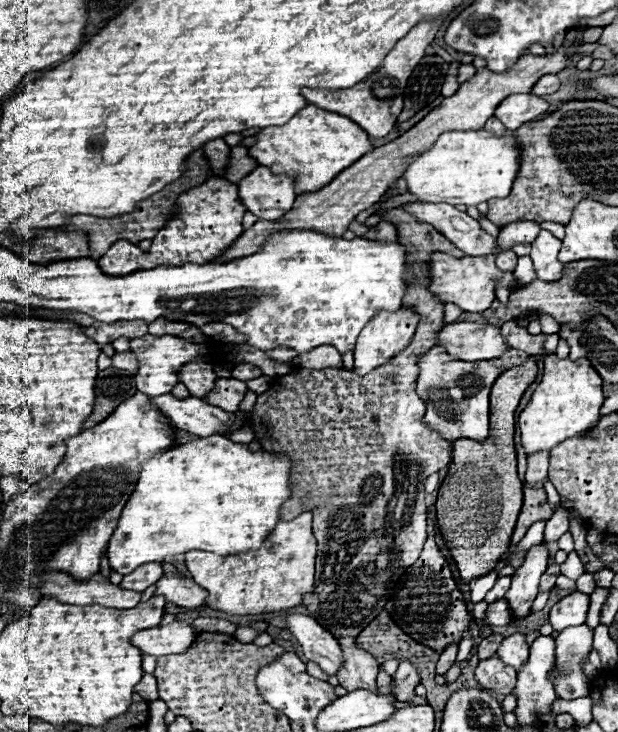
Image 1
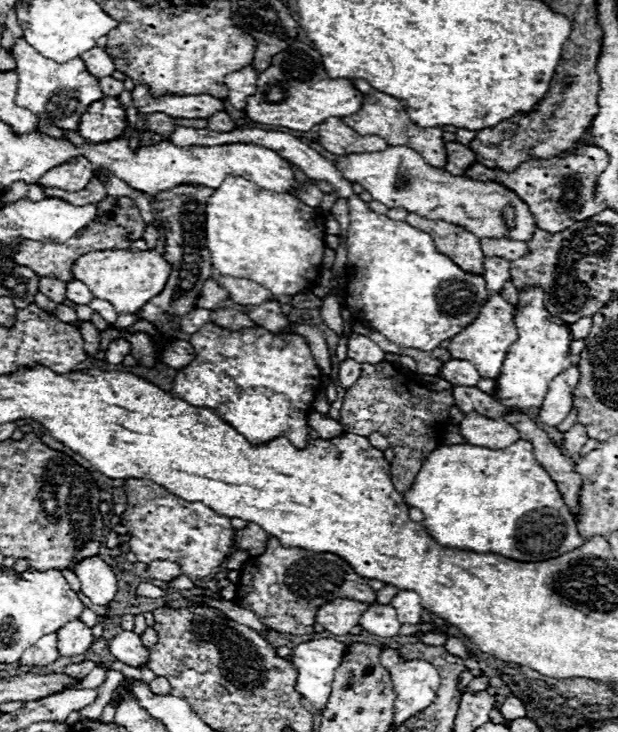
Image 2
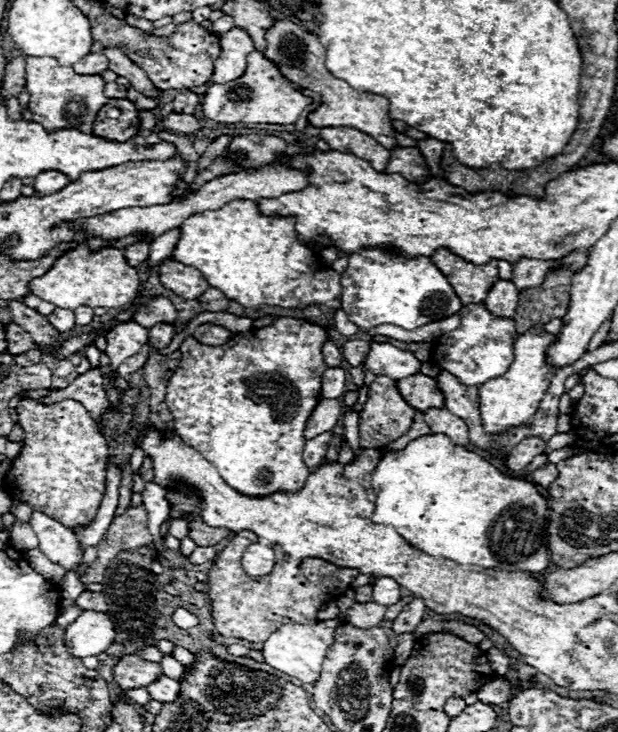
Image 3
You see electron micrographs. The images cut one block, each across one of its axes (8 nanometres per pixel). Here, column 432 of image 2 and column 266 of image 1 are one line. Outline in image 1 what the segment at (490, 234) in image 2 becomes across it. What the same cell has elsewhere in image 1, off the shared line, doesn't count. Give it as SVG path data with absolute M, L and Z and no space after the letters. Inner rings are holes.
M258 166L238 186L240 198L248 212L264 220L276 220L278 216L284 216L296 200L294 180L284 174L270 172L268 166Z

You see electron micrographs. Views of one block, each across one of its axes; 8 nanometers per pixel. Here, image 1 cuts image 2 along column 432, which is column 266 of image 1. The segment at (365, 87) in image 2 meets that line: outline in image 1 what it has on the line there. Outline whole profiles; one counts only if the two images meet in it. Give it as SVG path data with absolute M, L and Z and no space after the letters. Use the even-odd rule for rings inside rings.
M314 104L302 108L290 122L282 126L264 128L256 138L258 142L250 148L250 156L256 158L262 166L276 168L280 174L294 178L298 196L324 188L334 176L374 150L368 134L358 124L346 116L326 112Z

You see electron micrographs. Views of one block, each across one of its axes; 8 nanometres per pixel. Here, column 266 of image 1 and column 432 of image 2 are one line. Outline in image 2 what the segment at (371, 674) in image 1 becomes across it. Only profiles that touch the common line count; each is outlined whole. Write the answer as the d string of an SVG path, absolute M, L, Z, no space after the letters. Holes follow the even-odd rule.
M382 362L376 366L362 364L362 376L350 390L346 390L342 410L340 410L340 424L344 432L366 436L366 430L376 430L382 436L386 436L386 440L390 442L390 448L396 452L390 472L392 472L394 486L400 494L410 490L424 460L430 456L432 450L438 448L438 438L430 438L430 434L446 424L450 408L456 406L452 396L452 386L448 390L434 392L420 382L422 380L416 374L412 372L400 374L396 366L390 362ZM394 378L402 378L402 380L394 380ZM360 408L366 408L372 412L370 420L354 418L354 412Z

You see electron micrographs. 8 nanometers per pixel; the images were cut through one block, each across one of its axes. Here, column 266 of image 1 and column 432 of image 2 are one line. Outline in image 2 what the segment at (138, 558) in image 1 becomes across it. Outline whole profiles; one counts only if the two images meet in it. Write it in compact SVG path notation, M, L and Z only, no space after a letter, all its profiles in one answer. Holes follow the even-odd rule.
M518 440L506 450L490 450L470 444L452 444L436 448L414 480L410 492L404 494L404 502L414 508L422 508L426 530L442 546L466 548L474 552L494 552L512 560L542 562L558 558L566 552L580 548L586 540L578 534L576 518L566 506L556 482L538 464L534 448L528 440Z

